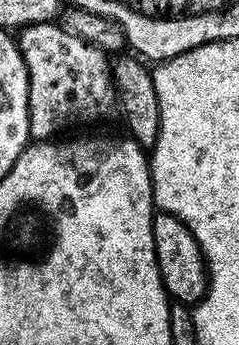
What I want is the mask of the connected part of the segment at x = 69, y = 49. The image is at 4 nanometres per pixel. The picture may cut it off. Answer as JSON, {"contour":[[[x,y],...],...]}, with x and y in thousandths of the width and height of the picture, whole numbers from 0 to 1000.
{"contour":[[[243,67],[126,70],[75,96],[79,151],[113,194],[121,238],[121,284],[113,328],[121,330],[121,377],[151,409],[176,412],[243,397],[259,371],[293,359],[381,359],[393,348],[431,348],[490,313],[481,235],[464,226],[464,186],[452,154],[427,151],[397,128],[322,110],[301,93],[272,90]]]}

